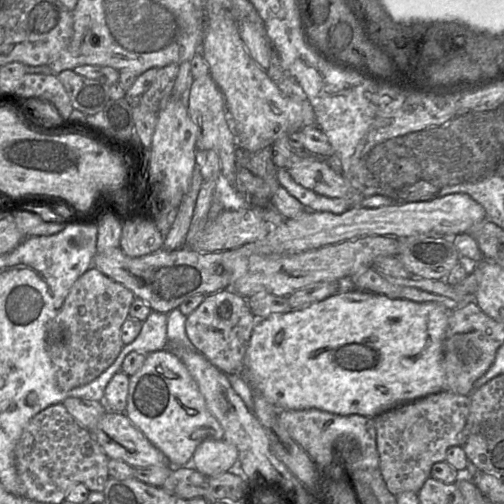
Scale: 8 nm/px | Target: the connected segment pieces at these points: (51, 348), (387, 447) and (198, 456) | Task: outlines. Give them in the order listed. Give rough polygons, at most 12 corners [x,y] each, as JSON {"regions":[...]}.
{"regions":[[[94,266],[46,330],[61,390],[113,364],[132,291]],[[441,391],[374,417],[393,495],[418,493],[460,446],[469,396]],[[224,439],[205,440],[192,467],[206,477],[228,472],[238,456]]]}

